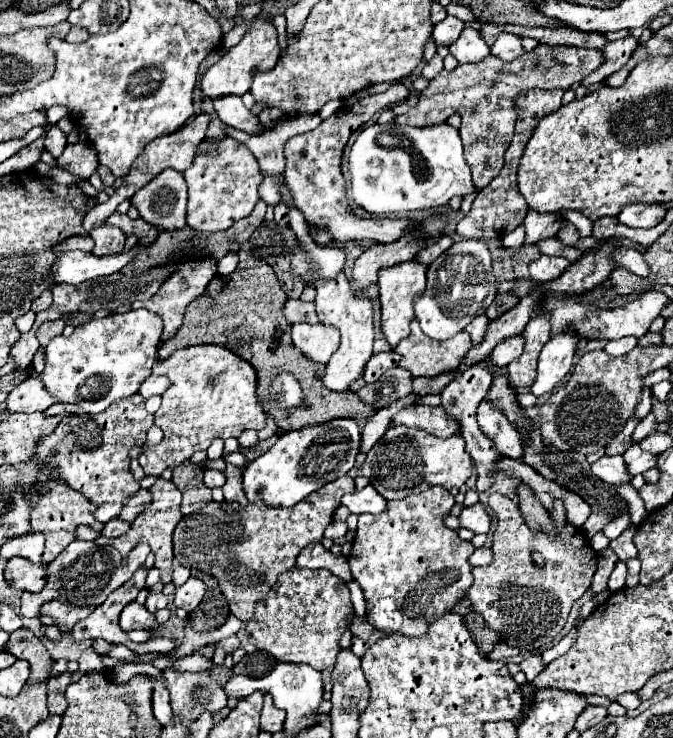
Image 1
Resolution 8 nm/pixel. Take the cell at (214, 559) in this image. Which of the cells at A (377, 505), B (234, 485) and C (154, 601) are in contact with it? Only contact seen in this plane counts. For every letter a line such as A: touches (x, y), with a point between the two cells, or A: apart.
A: touches (346, 494)
B: touches (237, 502)
C: apart

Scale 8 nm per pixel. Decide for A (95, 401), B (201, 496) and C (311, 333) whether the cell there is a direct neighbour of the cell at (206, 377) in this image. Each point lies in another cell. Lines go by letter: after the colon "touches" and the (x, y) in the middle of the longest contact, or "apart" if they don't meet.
A: touches (153, 365)
B: touches (181, 463)
C: apart

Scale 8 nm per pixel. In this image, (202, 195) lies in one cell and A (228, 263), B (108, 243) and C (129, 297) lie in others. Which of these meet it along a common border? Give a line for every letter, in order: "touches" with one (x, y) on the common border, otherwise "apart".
A: apart
B: apart
C: touches (226, 228)

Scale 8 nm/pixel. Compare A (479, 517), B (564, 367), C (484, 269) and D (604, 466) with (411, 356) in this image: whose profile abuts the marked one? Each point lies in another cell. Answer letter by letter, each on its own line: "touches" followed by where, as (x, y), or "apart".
A: apart
B: apart
C: touches (435, 338)
D: apart

